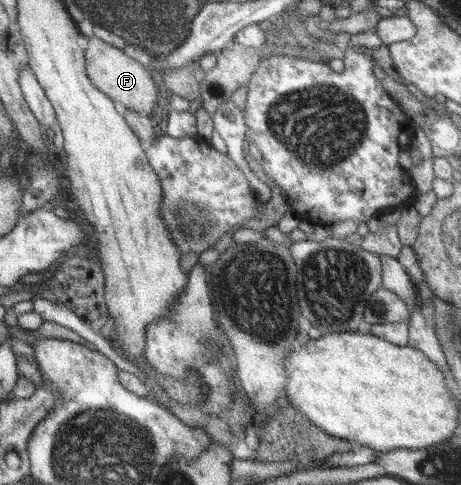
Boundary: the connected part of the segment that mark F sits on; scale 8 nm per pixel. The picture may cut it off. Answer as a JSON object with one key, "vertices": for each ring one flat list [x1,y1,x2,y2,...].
{"vertices":[[95,35,87,39,86,48,88,49,88,76,91,80,120,108,125,107,152,117,151,109,157,99,157,87,155,87,155,81,151,79,151,71,143,67,136,58,129,57,124,50,109,45]]}

